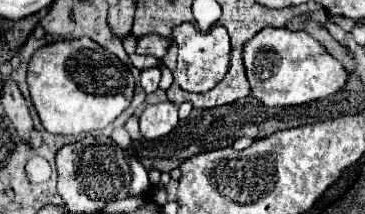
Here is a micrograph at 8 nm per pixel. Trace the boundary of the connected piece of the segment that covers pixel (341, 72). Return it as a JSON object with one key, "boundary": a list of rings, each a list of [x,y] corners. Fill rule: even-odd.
{"boundary":[[[266,27],[244,45],[244,65],[251,94],[264,105],[304,105],[326,99],[344,89],[348,73],[314,37],[306,31]]]}

